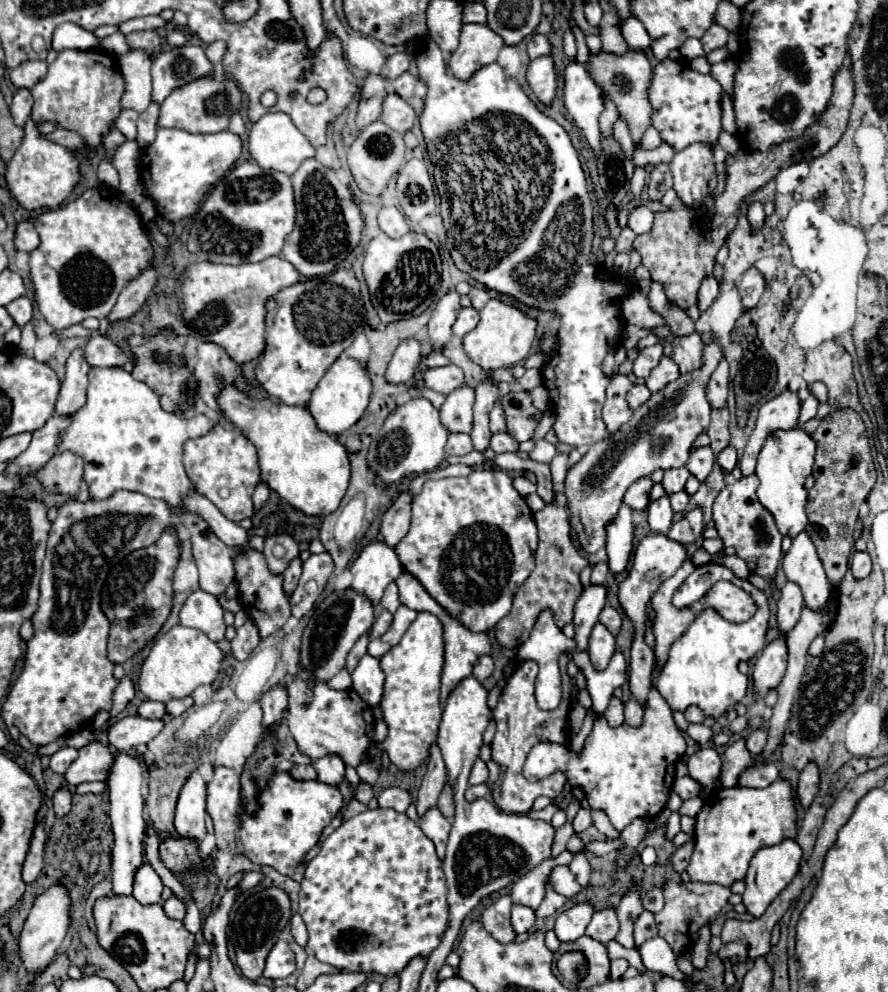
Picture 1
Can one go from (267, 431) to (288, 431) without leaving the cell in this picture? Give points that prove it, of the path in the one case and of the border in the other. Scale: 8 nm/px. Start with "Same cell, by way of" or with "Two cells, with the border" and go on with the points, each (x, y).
Same cell, by way of (278, 433)

